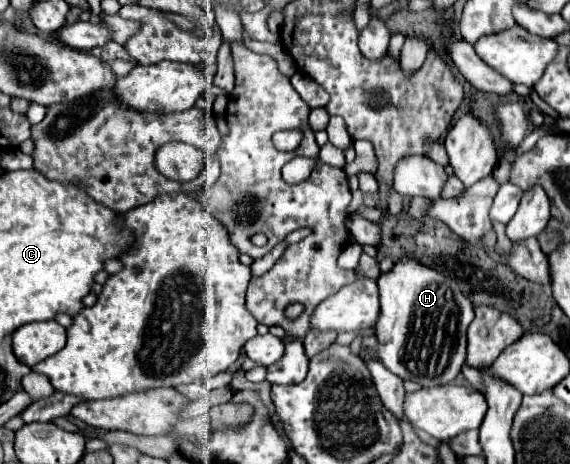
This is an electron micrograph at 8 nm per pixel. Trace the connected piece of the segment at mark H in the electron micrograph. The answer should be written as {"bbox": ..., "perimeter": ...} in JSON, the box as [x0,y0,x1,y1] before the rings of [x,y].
{"bbox":[374,258,474,386],"perimeter":[[[402,258],[388,274],[380,274],[378,290],[380,316],[374,324],[374,334],[378,338],[376,352],[380,362],[402,380],[412,380],[420,386],[454,382],[466,358],[466,330],[474,320],[474,306],[458,284],[412,258]]]}

